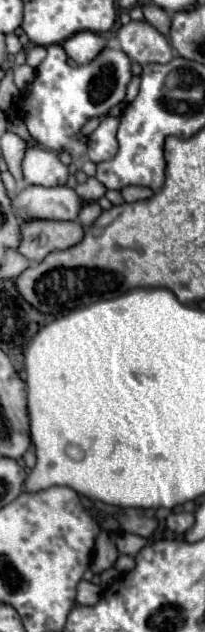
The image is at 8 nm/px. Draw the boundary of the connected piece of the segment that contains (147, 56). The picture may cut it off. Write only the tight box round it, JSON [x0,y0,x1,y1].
[117,21,173,65]

